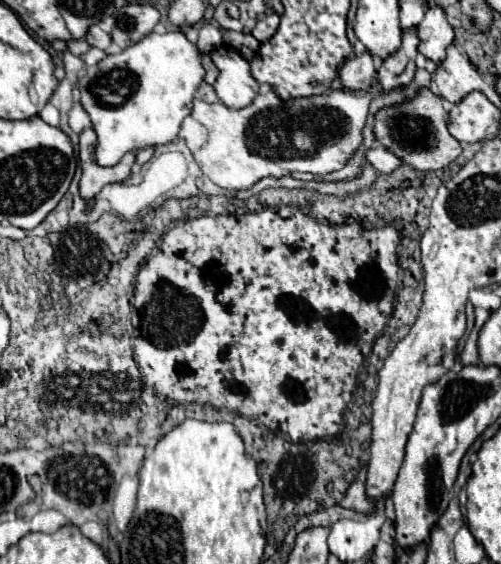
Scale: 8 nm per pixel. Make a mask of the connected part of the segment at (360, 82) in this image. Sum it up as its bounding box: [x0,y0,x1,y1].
[338,52,376,90]

